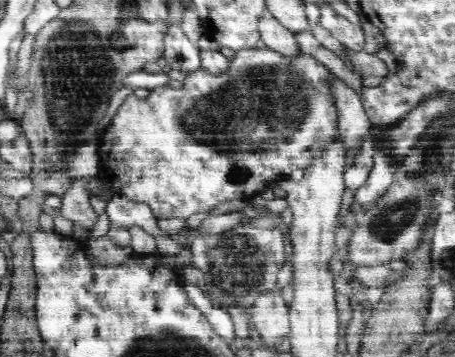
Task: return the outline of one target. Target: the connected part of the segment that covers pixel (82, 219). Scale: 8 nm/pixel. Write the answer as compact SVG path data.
M92 176L81 177L73 182L69 191L62 196L60 207L60 215L90 231L97 223L99 216L99 213L95 213L88 194L88 184L91 178Z

